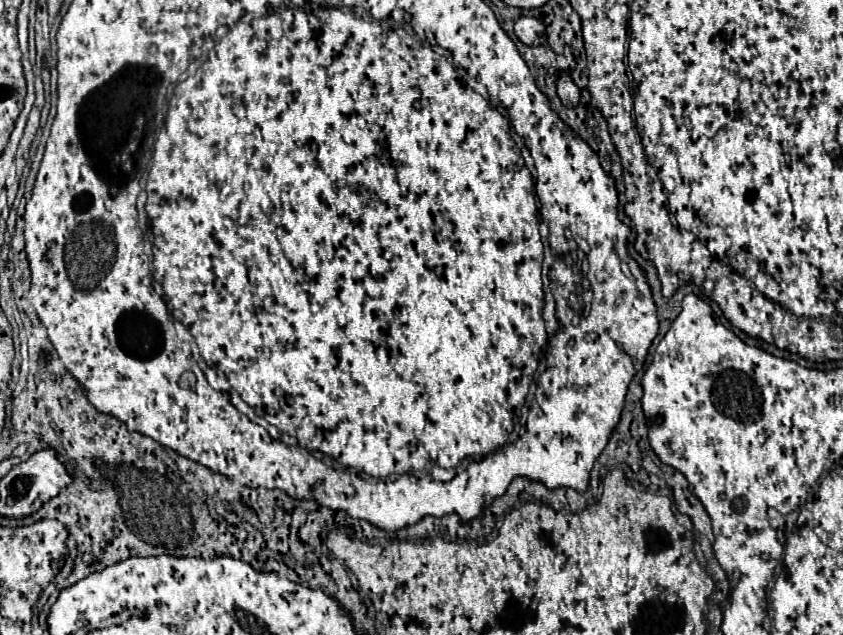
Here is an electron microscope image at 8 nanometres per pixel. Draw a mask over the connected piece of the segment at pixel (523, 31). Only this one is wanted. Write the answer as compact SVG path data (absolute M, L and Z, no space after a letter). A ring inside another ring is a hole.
M521 16L515 22L515 34L527 46L539 46L539 44L547 42L545 24L539 18L533 18L533 16Z

